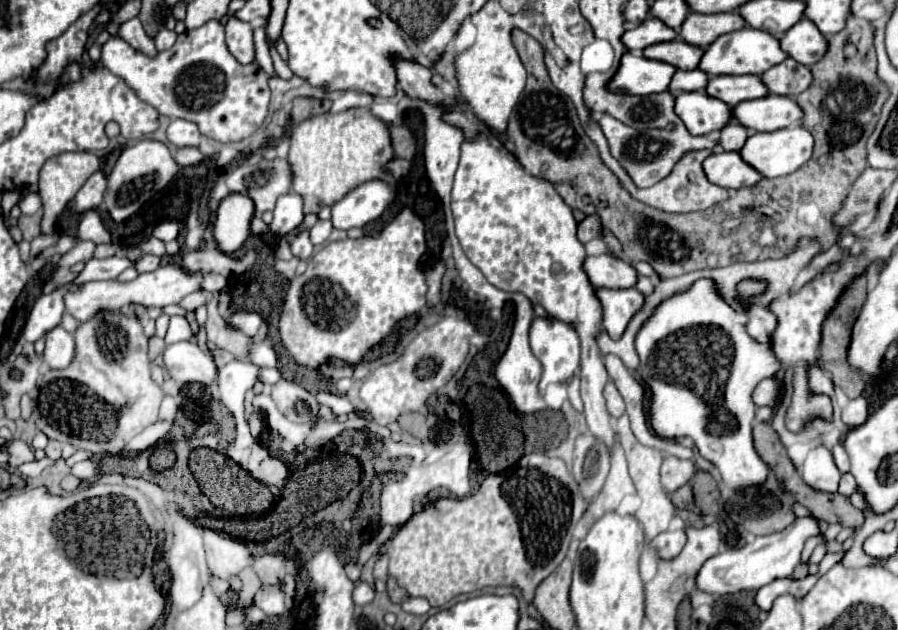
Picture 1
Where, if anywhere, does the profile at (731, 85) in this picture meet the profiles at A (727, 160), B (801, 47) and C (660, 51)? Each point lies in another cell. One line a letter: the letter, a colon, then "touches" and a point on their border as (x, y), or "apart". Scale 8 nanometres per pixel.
A: apart
B: apart
C: apart

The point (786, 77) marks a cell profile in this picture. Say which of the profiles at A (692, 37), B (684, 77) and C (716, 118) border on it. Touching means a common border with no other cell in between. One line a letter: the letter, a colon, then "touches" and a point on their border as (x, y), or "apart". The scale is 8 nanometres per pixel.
A: apart
B: apart
C: apart

